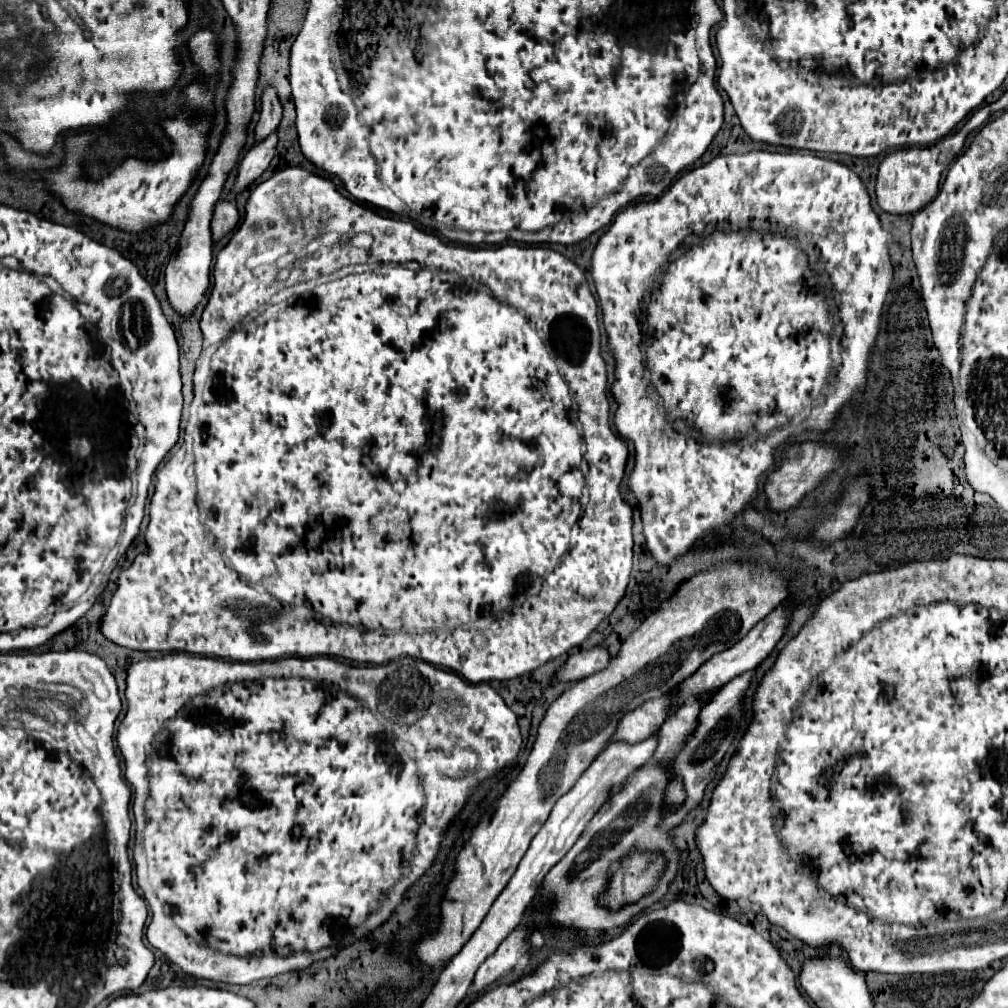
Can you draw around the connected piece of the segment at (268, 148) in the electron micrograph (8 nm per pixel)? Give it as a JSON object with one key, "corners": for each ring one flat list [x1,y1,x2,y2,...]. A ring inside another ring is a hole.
{"corners":[[272,132,272,134,268,134,268,138,264,138,262,142,256,142,246,152,246,156,242,158,240,168,238,168,238,178,236,178,234,194,238,194,248,184,252,184,268,168,272,156,274,156,276,144,278,144,278,136,276,136,276,132]]}

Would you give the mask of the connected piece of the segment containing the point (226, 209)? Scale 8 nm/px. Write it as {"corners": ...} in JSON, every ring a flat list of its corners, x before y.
{"corners":[[220,200,216,204,216,210,214,210,214,220,212,220,212,234,214,234,214,240,220,240,226,232,230,232,236,222,238,222,240,214,238,214,238,206,234,200]]}

